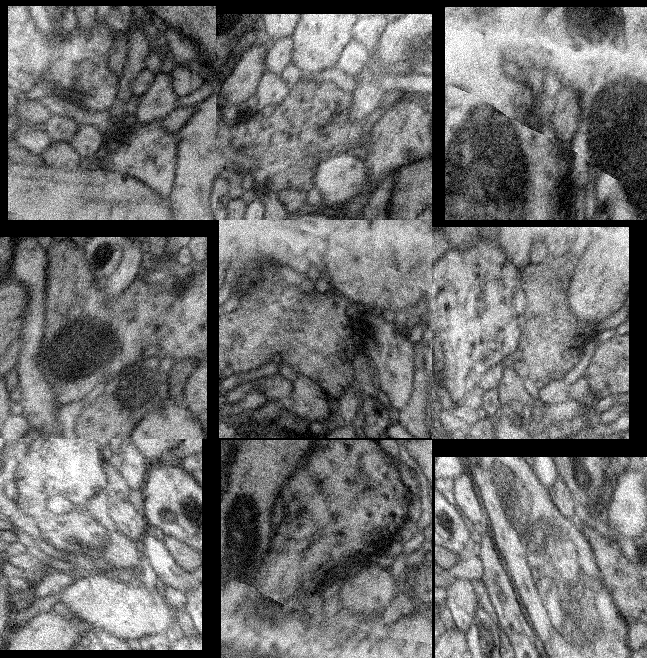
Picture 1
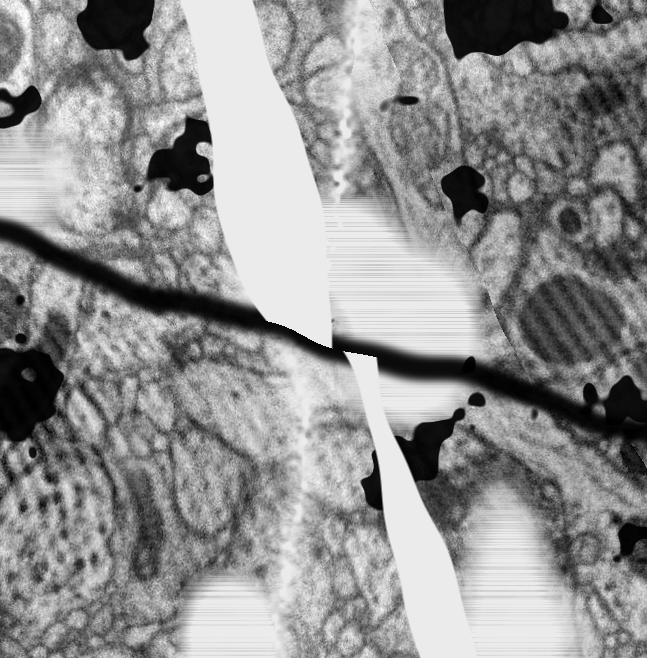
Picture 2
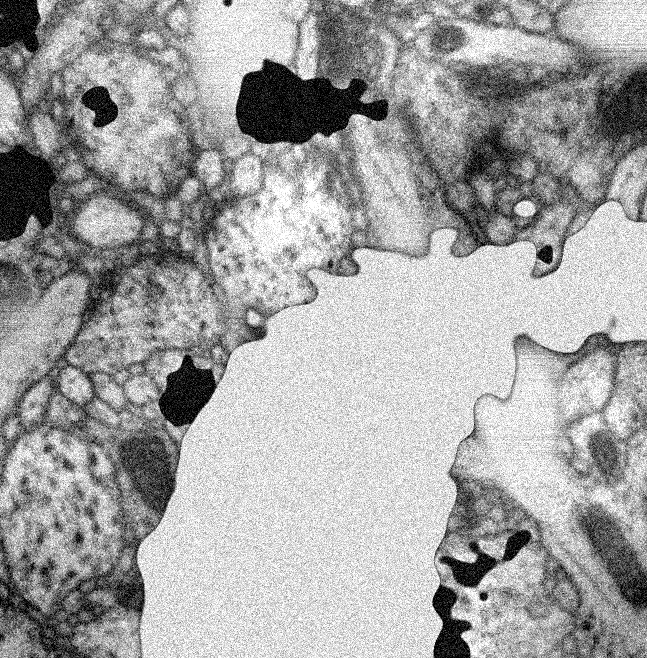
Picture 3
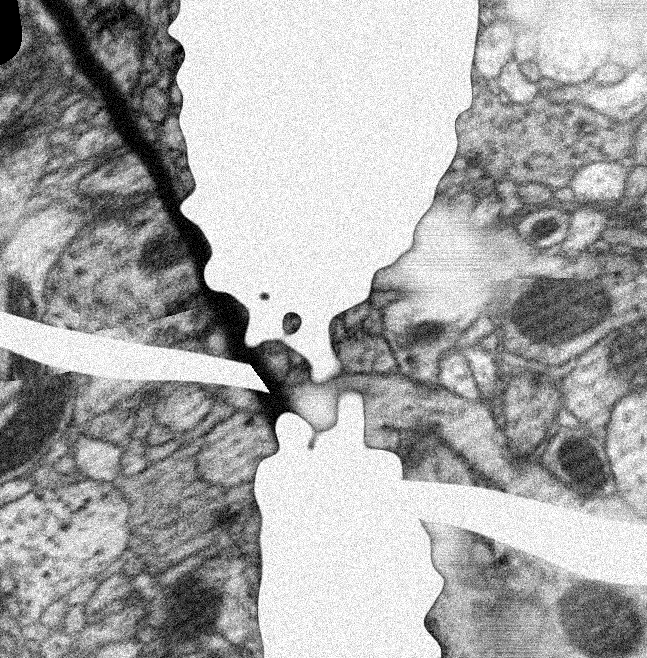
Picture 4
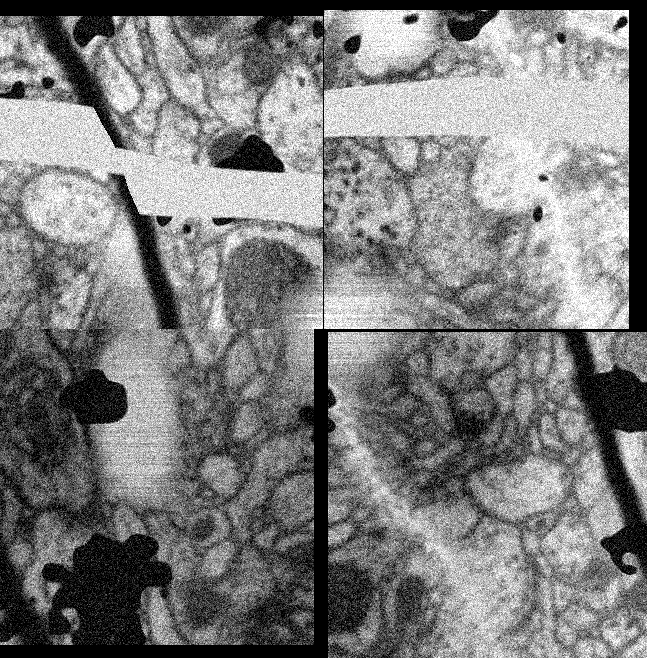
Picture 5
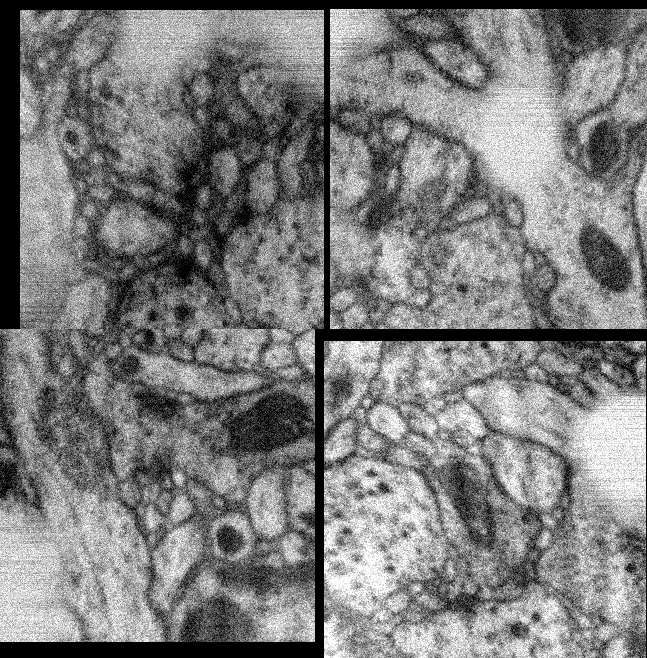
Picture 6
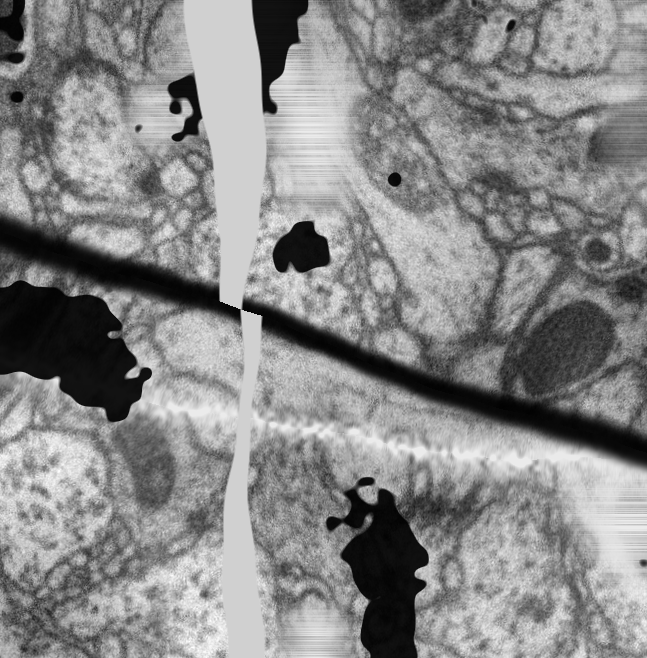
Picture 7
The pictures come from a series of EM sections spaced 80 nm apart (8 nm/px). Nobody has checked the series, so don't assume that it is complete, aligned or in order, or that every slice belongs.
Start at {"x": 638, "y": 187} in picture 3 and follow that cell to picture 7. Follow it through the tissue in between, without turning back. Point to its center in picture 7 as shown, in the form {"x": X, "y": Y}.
{"x": 637, "y": 236}

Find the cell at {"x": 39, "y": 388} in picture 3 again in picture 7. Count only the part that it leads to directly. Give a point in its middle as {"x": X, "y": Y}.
{"x": 19, "y": 420}

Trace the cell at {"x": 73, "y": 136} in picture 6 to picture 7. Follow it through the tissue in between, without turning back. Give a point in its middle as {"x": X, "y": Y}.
{"x": 37, "y": 173}

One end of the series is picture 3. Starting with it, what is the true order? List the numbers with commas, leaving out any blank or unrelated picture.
3, 6, 7, 2, 4, 1, 5

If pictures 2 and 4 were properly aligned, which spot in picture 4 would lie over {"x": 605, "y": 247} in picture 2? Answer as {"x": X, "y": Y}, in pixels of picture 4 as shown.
{"x": 585, "y": 241}

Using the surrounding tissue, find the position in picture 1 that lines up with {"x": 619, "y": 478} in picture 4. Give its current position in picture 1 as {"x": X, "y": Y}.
{"x": 627, "y": 32}

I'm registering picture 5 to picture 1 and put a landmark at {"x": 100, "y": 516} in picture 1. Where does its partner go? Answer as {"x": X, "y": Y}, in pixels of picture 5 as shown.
{"x": 503, "y": 395}

